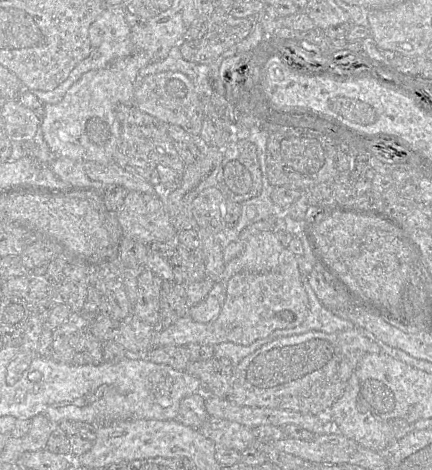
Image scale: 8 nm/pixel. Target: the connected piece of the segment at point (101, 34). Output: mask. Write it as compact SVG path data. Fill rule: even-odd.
M124 6L107 7L91 24L89 39L93 48L103 42L130 37L131 26L125 20Z

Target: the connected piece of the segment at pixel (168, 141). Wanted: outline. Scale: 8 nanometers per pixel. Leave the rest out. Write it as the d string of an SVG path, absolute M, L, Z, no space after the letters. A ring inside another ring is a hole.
M121 124L120 138L114 154L114 162L121 168L148 180L158 164L163 164L179 173L185 169L185 164L179 157L173 140L166 131L167 125L134 125Z

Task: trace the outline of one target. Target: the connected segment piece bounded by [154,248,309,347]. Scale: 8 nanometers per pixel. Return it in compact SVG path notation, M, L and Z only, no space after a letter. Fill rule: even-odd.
M287 248L283 249L276 270L266 273L241 271L227 280L225 285L226 299L215 320L200 323L188 315L168 328L158 328L154 335L154 347L187 346L191 343L215 346L224 342L246 346L275 330L298 326L308 315L308 296L297 257Z

